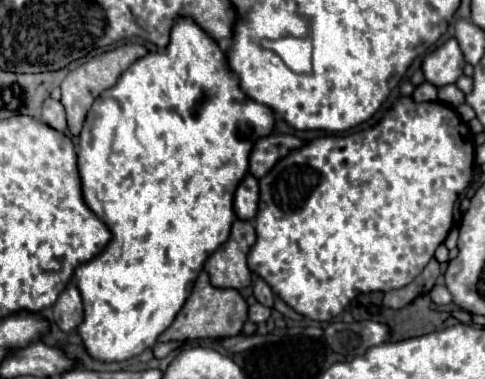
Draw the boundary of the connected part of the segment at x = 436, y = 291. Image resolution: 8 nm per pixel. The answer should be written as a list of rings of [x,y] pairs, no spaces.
[[[433,286],[429,294],[431,294],[431,300],[433,300],[435,304],[439,304],[439,306],[441,306],[441,304],[449,304],[449,302],[451,302],[451,294],[447,292],[447,288],[445,288],[445,286]]]

